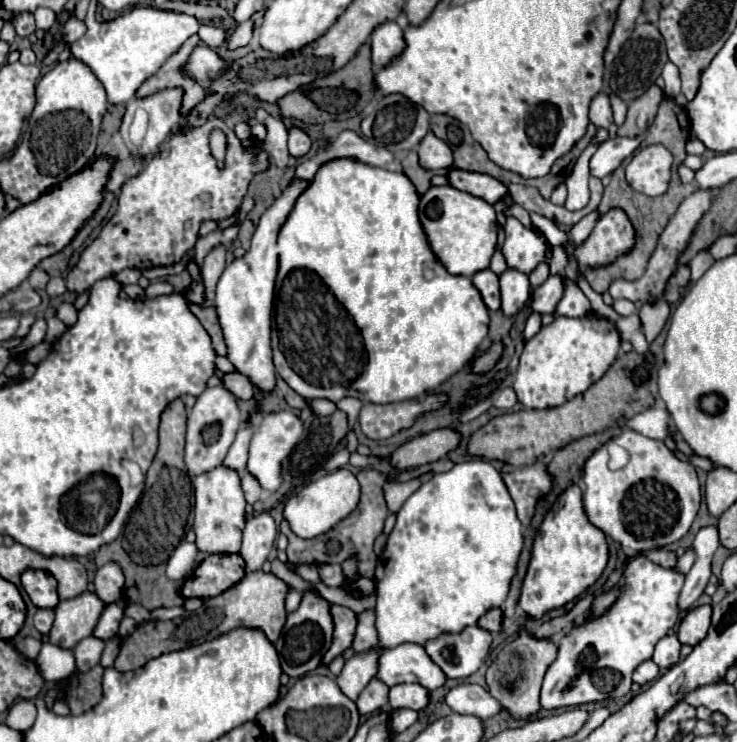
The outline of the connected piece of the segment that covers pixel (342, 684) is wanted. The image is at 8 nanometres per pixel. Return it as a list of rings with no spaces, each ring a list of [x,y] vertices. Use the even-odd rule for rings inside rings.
[[[378,648],[364,652],[364,654],[354,654],[342,668],[340,676],[336,678],[338,688],[342,694],[346,694],[350,700],[356,700],[364,686],[374,678],[378,670]],[[364,658],[364,660],[360,660]]]

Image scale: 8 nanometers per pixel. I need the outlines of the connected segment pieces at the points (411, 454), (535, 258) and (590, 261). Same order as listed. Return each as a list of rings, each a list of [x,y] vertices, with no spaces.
[[[434,430],[430,434],[418,436],[388,456],[388,464],[396,470],[408,470],[422,464],[436,462],[454,450],[460,442],[460,434],[454,430]]]
[[[516,218],[506,222],[506,240],[502,254],[510,268],[530,274],[538,262],[546,260],[546,238],[540,232],[524,228]]]
[[[612,208],[596,222],[592,234],[574,250],[574,256],[582,266],[604,266],[604,264],[614,262],[618,254],[628,252],[632,244],[634,244],[634,230],[628,216],[620,208]]]

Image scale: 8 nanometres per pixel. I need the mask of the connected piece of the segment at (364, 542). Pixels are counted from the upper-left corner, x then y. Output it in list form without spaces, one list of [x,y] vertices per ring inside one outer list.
[[[360,470],[356,474],[356,478],[360,480],[360,486],[362,486],[362,498],[360,498],[360,504],[358,508],[342,522],[336,524],[336,528],[328,530],[326,534],[320,534],[312,540],[302,540],[298,538],[296,534],[292,534],[292,530],[288,528],[286,522],[280,524],[280,532],[288,538],[288,548],[286,548],[286,554],[288,554],[288,562],[290,564],[340,564],[344,562],[350,554],[358,554],[358,572],[360,576],[364,578],[374,578],[374,570],[376,570],[376,554],[372,550],[372,544],[376,540],[376,536],[382,534],[382,528],[384,528],[384,520],[388,516],[388,508],[386,508],[386,502],[384,502],[384,494],[382,494],[382,484],[384,484],[384,476],[376,470]]]

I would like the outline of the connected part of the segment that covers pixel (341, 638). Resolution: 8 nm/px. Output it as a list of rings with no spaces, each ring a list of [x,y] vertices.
[[[330,606],[330,614],[334,620],[334,638],[332,646],[322,658],[322,666],[328,666],[336,656],[340,656],[352,644],[354,628],[356,628],[356,614],[346,606]]]

